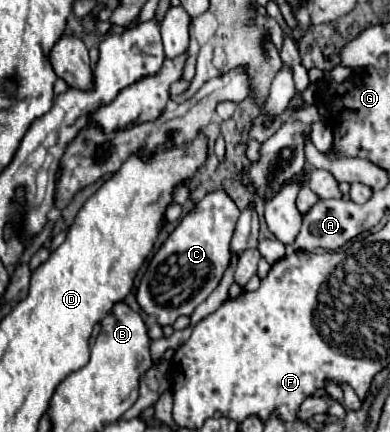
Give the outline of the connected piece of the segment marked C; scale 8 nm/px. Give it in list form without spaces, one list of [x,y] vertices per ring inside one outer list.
[[[224,190],[204,196],[194,210],[182,218],[176,230],[168,236],[162,248],[150,260],[136,298],[146,314],[154,314],[160,326],[174,324],[178,316],[190,316],[194,308],[204,302],[222,280],[230,264],[230,242],[238,222],[240,210]]]

